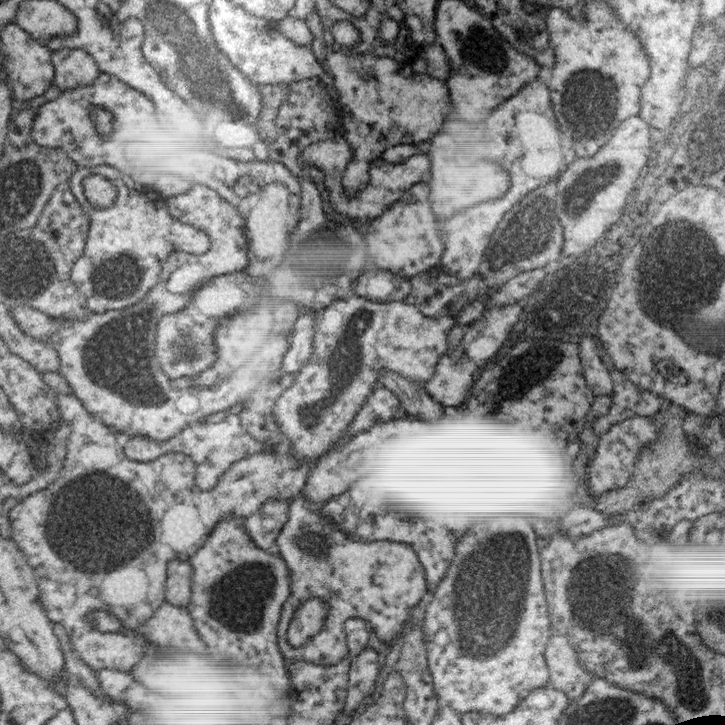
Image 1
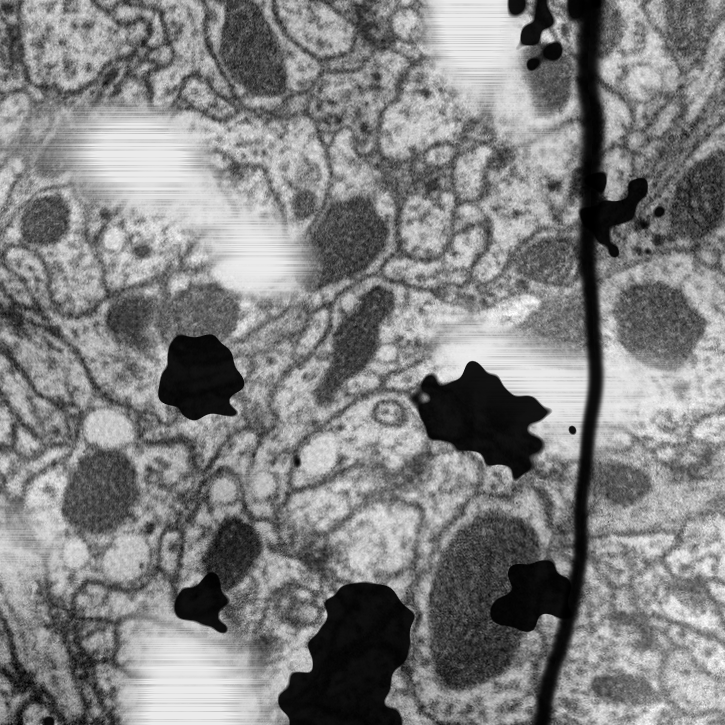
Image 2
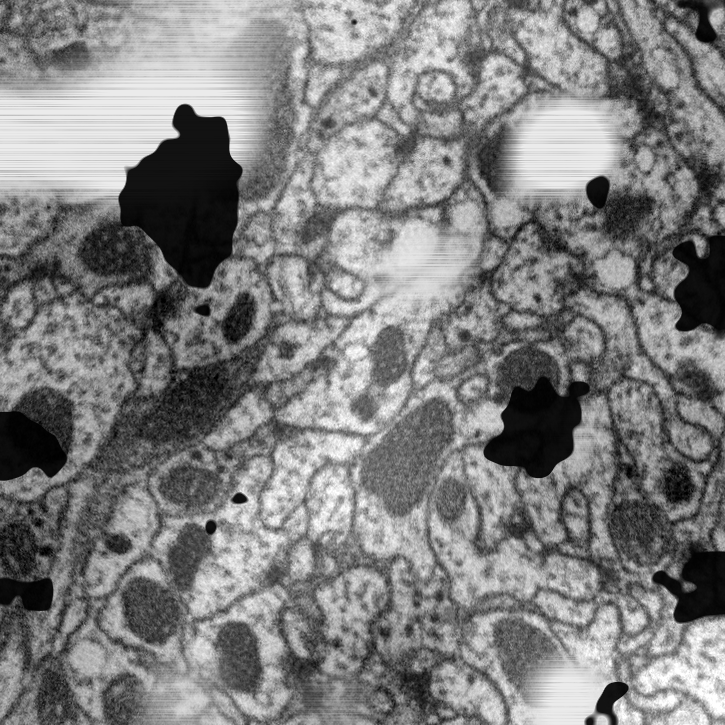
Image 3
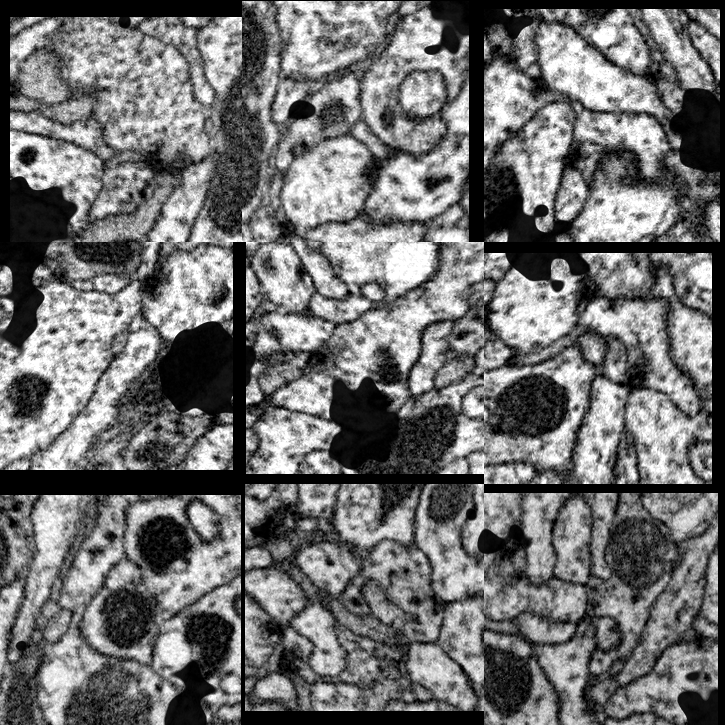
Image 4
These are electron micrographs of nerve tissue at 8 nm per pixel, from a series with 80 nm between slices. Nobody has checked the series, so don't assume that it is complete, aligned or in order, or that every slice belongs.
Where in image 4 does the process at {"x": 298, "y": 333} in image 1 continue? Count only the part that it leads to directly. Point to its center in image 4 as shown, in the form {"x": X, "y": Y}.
{"x": 422, "y": 380}

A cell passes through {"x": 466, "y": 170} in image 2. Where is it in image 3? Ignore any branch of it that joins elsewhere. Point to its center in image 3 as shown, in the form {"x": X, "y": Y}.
{"x": 303, "y": 559}

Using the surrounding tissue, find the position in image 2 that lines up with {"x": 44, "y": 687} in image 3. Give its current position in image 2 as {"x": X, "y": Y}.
{"x": 695, "y": 55}

